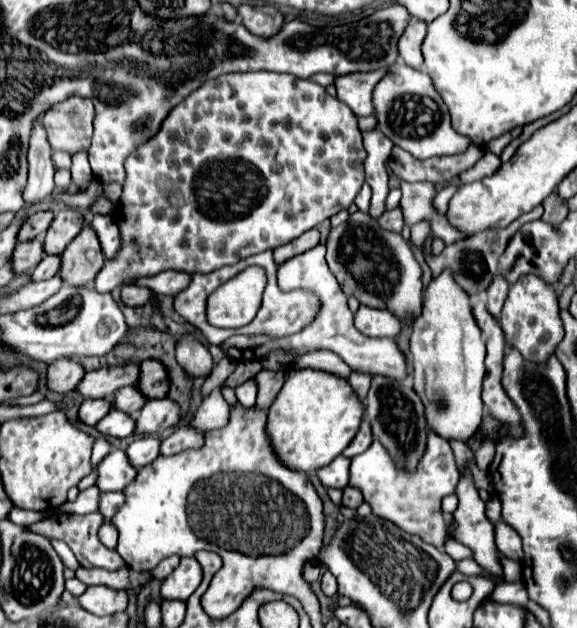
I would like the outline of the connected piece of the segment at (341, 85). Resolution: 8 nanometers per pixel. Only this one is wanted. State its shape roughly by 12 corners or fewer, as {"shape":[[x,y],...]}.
{"shape":[[384,70],[334,78],[340,102],[372,114],[372,90]]}

